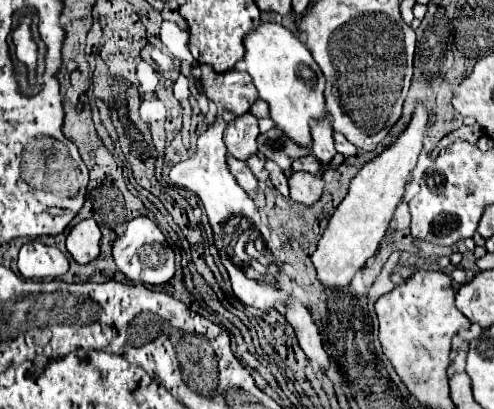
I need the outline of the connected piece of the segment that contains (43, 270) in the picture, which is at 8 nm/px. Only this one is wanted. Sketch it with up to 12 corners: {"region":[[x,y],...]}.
{"region":[[32,240],[20,248],[24,278],[60,278],[68,258]]}

